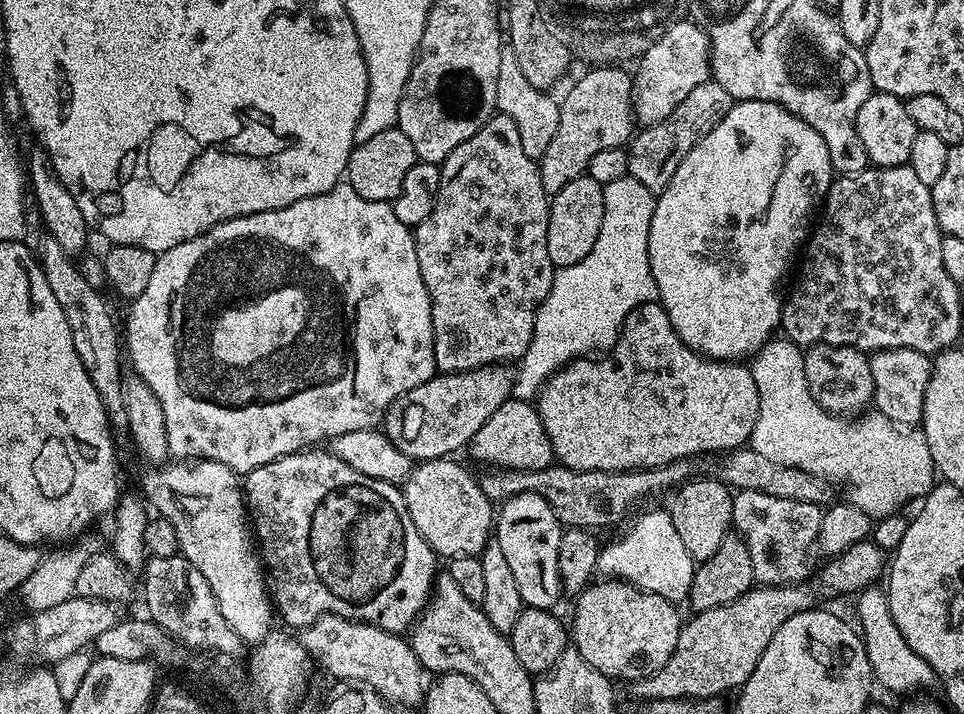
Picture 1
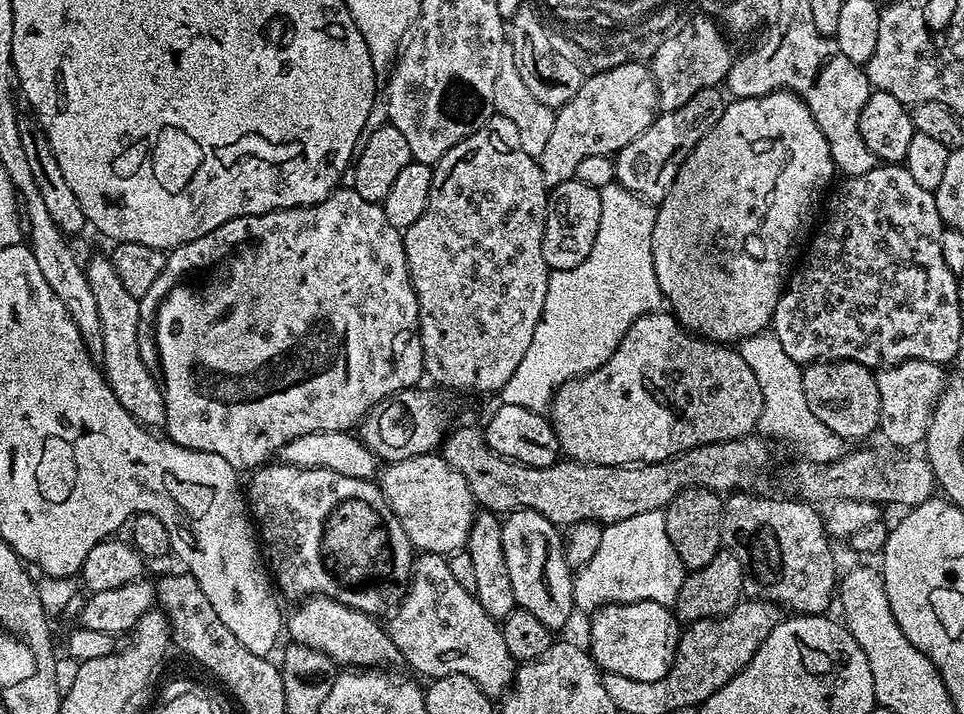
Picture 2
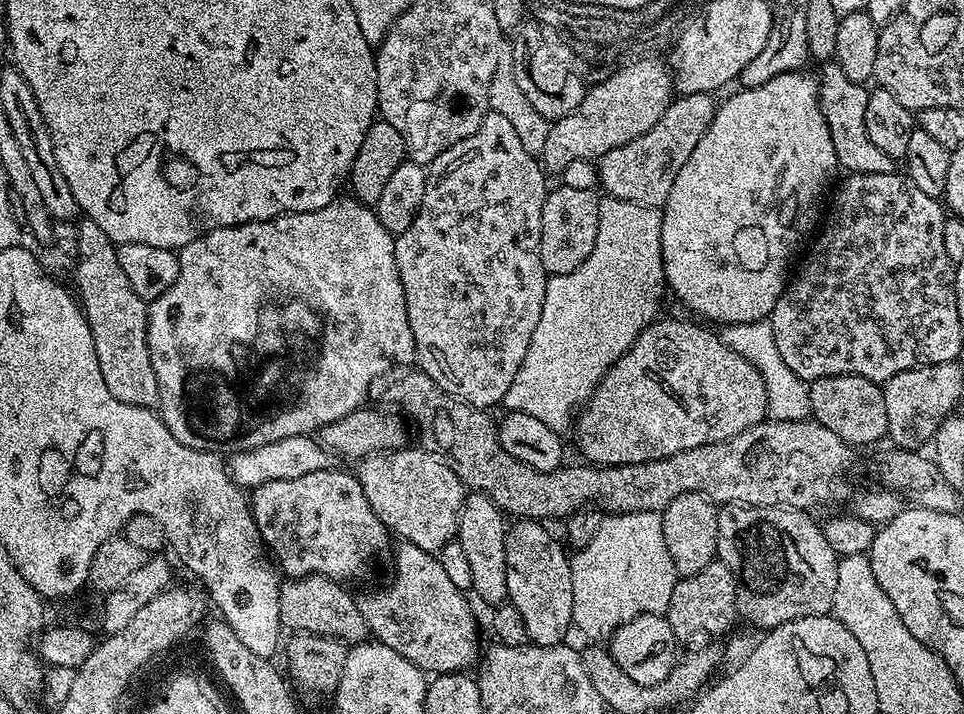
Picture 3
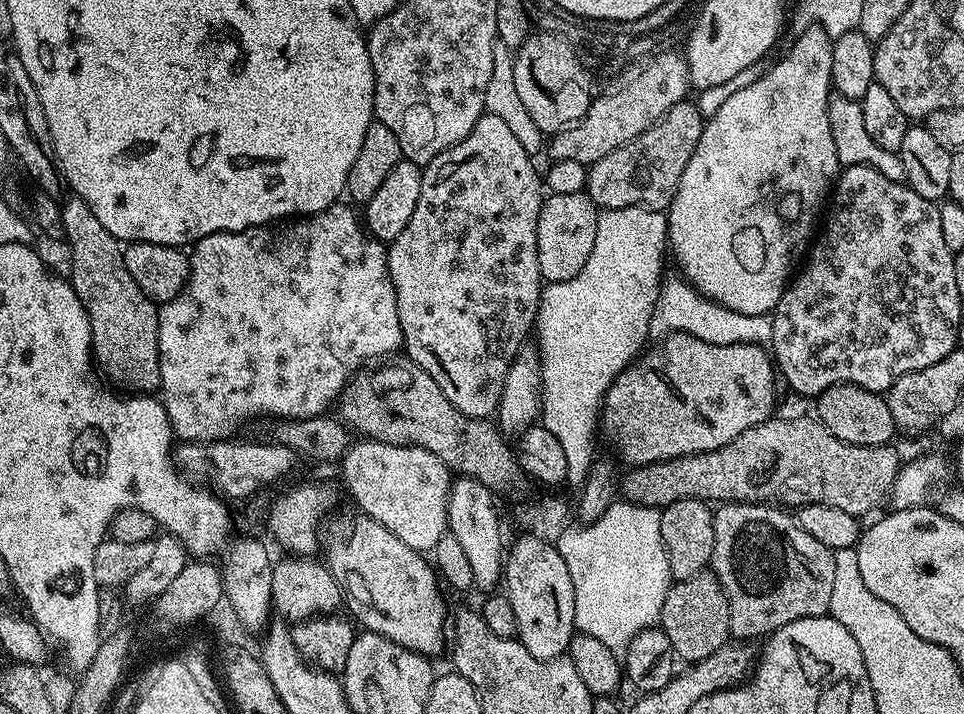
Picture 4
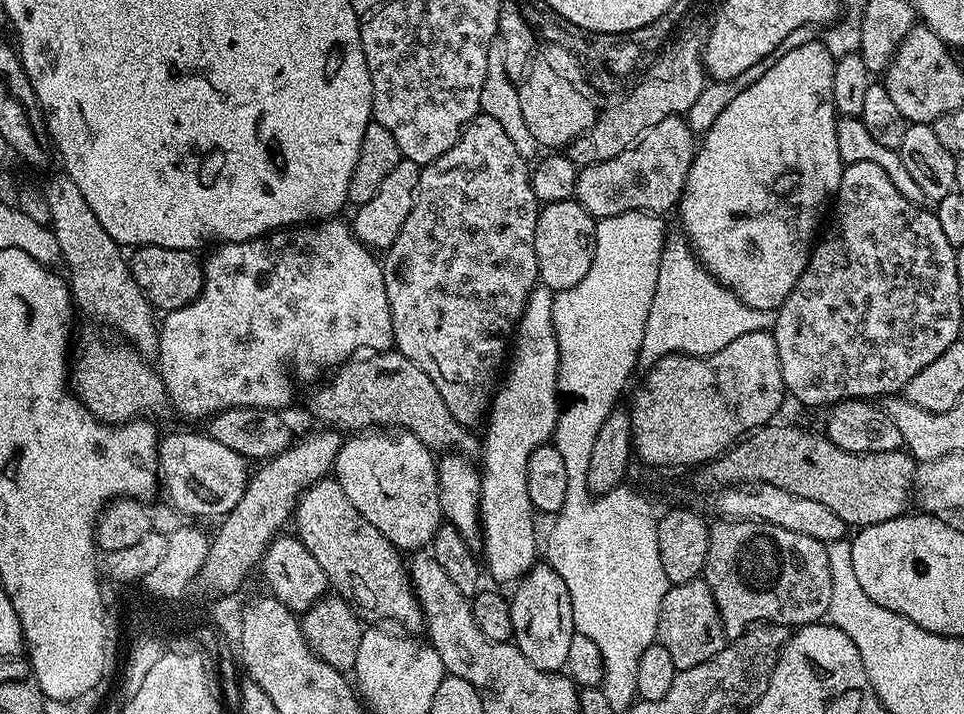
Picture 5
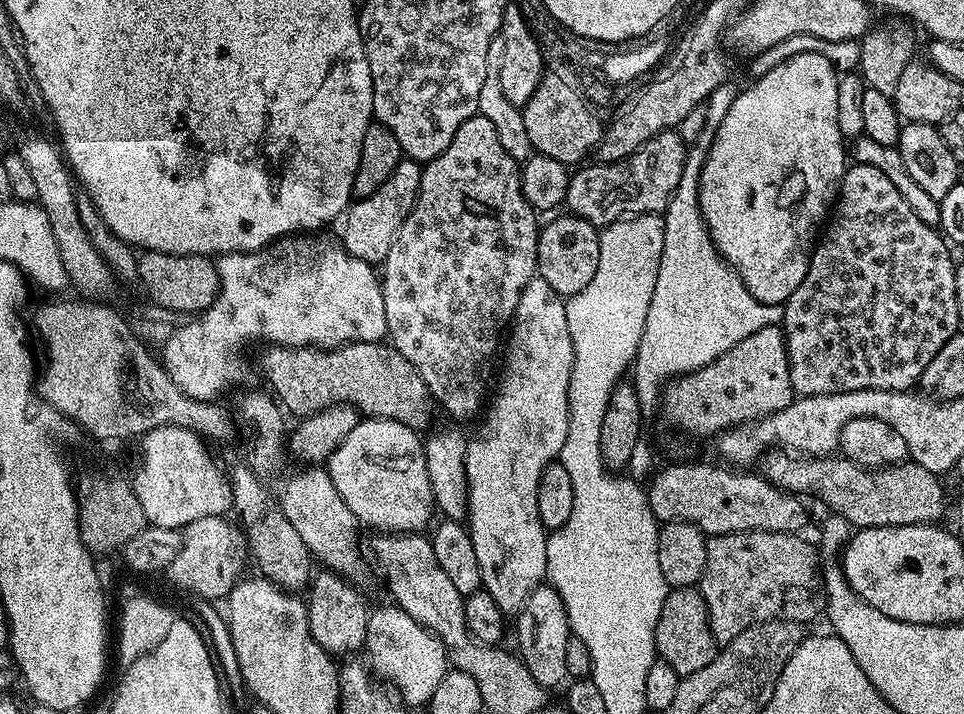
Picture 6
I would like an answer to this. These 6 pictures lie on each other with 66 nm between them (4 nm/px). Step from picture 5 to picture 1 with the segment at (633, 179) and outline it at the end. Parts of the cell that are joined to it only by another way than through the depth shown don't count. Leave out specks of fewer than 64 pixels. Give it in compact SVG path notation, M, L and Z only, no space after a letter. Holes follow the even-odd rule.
M709 79L702 82L702 86L697 86L686 94L683 102L678 102L662 122L650 124L641 127L633 135L630 143L627 145L628 150L628 175L638 178L642 186L646 186L652 192L659 193L674 178L674 170L682 163L682 158L726 118L726 114L732 108L734 101L732 95L722 87L719 82Z

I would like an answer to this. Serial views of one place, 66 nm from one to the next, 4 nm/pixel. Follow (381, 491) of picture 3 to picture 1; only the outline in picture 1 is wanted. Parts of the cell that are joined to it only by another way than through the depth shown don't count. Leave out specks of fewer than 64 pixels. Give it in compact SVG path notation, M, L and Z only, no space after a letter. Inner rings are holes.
M452 458L426 460L413 467L412 473L402 485L406 510L414 526L418 526L418 534L426 538L429 546L436 551L437 557L480 556L494 532L494 504L481 490L479 479L475 475L472 477L462 465L455 464L454 461Z

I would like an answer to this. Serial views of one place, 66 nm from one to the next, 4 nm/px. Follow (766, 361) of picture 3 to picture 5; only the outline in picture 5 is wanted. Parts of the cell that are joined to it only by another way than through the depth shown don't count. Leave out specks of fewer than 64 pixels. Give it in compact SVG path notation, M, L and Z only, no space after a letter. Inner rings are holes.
M669 231L658 266L654 302L650 302L650 314L646 314L639 367L647 370L673 352L684 356L709 356L722 350L722 346L730 346L730 342L734 338L742 338L742 334L769 331L775 322L776 312L746 306L746 302L739 300L731 288L717 282L696 259L683 231Z

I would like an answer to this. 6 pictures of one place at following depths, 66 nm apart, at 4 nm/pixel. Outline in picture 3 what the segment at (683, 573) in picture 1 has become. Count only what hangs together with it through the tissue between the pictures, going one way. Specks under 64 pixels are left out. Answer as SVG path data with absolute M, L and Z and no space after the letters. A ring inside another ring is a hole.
M659 512L605 515L602 526L598 526L598 534L594 534L585 548L573 551L570 556L572 622L575 631L589 636L589 641L600 642L611 637L626 622L647 612L667 613L670 594L674 594L677 579L674 562L670 562L670 550L666 550L666 538L662 538Z

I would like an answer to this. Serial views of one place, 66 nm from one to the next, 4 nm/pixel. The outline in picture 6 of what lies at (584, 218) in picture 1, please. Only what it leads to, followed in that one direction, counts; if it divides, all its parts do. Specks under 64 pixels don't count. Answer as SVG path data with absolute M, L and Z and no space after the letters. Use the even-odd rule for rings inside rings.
M553 215L553 220L545 228L543 225L539 229L536 271L543 280L550 282L550 286L554 286L559 296L567 298L586 290L586 286L590 286L590 281L594 279L594 273L598 270L600 232L582 218L563 215Z

